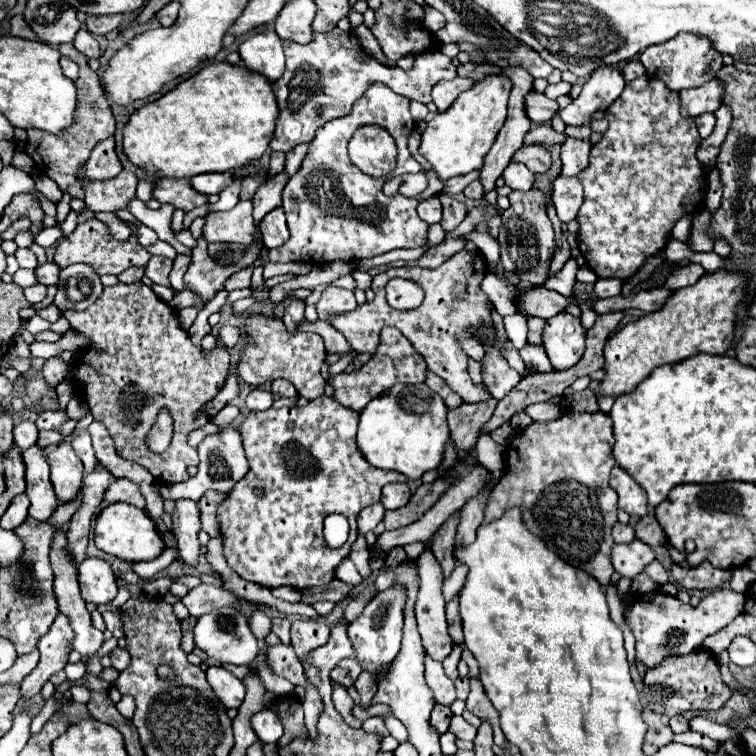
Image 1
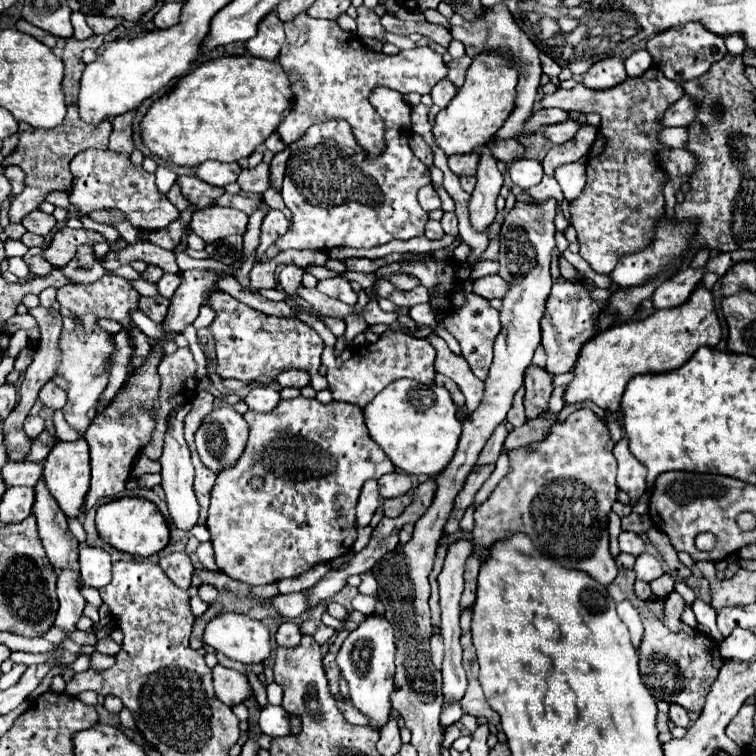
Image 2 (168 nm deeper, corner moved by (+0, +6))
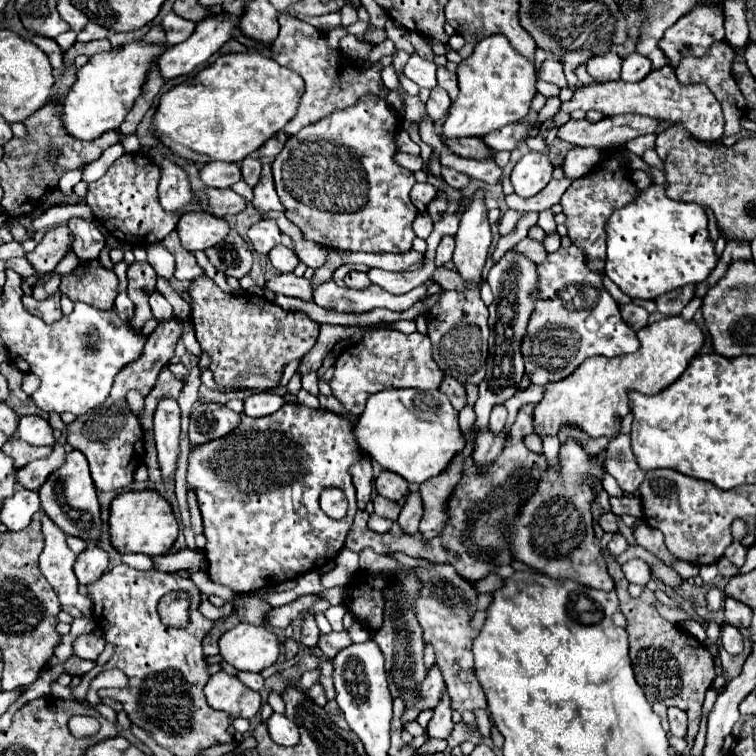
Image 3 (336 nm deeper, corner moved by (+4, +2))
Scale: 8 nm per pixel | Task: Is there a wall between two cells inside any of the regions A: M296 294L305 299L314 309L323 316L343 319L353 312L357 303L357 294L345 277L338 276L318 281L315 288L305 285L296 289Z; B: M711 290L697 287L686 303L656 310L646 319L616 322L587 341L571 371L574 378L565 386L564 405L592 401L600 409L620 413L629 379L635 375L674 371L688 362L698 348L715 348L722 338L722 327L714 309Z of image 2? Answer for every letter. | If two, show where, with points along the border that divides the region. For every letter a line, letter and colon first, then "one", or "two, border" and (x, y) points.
A: two, border (315, 288), (330, 297), (337, 298), (345, 304), (352, 306)
B: one

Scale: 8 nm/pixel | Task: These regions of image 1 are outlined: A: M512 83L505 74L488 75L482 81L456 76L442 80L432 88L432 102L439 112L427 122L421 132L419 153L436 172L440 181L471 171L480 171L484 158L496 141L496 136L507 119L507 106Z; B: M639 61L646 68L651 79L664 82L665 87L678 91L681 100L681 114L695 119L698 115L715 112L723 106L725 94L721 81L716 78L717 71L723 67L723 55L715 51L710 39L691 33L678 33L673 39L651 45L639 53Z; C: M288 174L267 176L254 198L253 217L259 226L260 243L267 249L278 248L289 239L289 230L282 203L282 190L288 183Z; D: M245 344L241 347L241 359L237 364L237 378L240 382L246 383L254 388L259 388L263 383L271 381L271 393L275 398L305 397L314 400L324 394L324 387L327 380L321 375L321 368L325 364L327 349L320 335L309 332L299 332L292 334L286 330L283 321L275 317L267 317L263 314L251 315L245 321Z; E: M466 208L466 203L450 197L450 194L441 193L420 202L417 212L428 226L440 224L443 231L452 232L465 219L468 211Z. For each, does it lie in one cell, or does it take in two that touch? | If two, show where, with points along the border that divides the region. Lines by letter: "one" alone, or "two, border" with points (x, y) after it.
A: two, border (475, 82), (443, 111), (439, 112)
B: two, border (715, 78), (711, 78), (700, 86), (682, 89), (679, 92)
C: two, border (280, 206), (270, 210), (259, 221), (259, 224)
D: two, border (271, 381), (275, 378), (285, 378), (295, 388), (297, 395)
E: two, border (439, 196), (442, 205), (442, 216), (439, 223)

